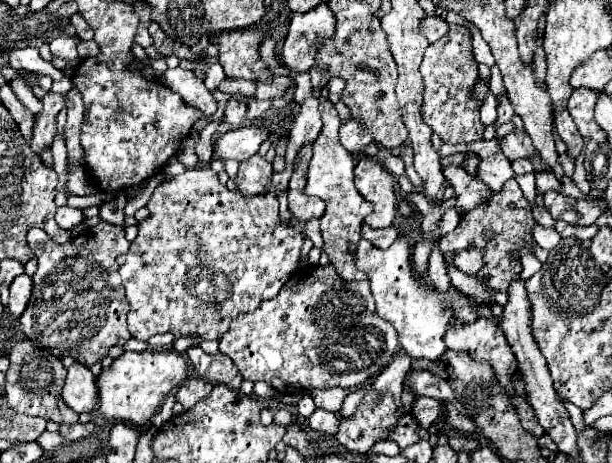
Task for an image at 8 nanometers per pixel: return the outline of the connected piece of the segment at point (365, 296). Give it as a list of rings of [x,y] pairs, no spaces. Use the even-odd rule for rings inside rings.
[[[307,264],[299,266],[295,274],[291,274],[275,298],[263,300],[255,310],[239,314],[219,340],[219,350],[235,362],[245,380],[263,380],[281,394],[297,394],[299,390],[311,388],[359,388],[365,382],[371,382],[391,362],[397,352],[397,344],[397,332],[391,322],[379,318],[375,312],[375,302],[367,280],[345,282],[337,276],[331,264]]]

